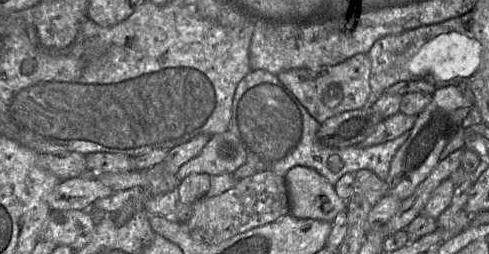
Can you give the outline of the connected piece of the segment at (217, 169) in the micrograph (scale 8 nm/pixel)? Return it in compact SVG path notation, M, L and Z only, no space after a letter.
M228 129L211 136L200 153L179 168L176 177L179 183L193 173L206 173L210 176L233 173L246 159L246 151Z

